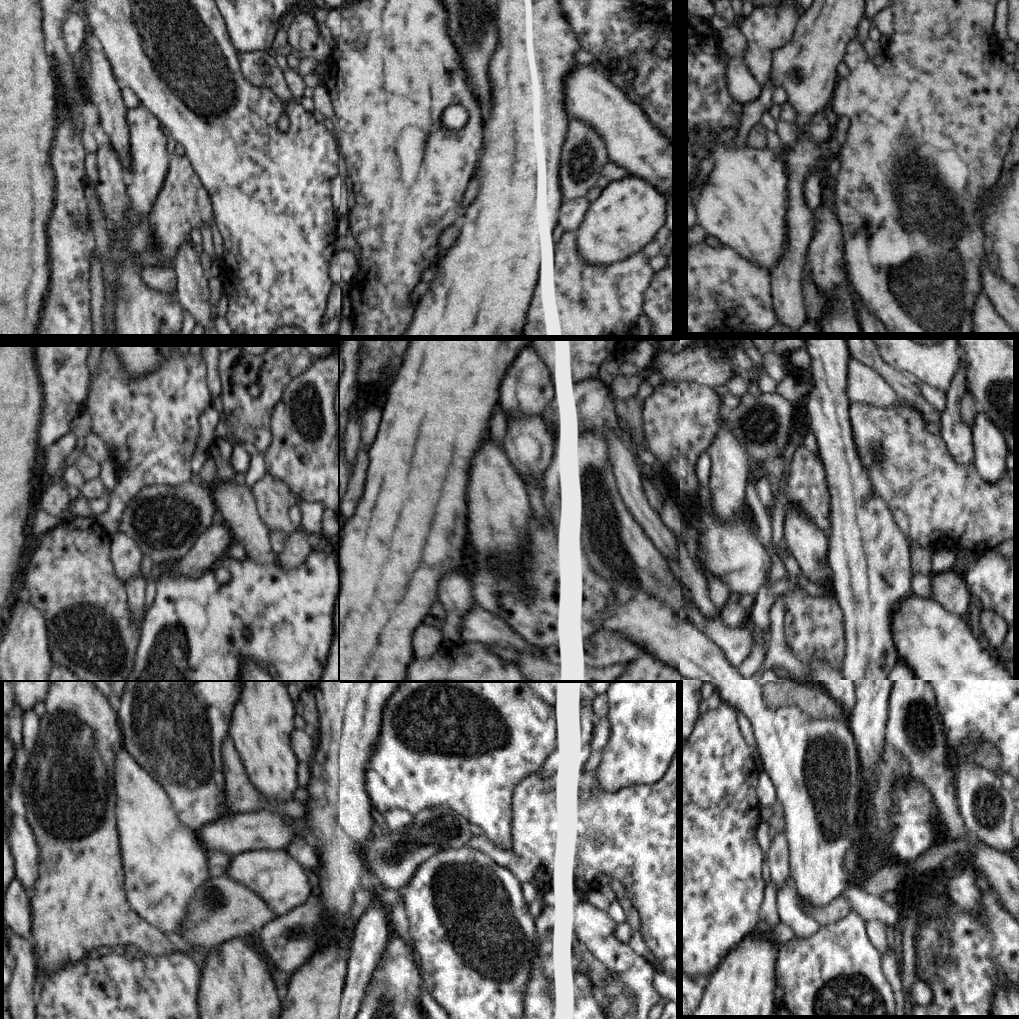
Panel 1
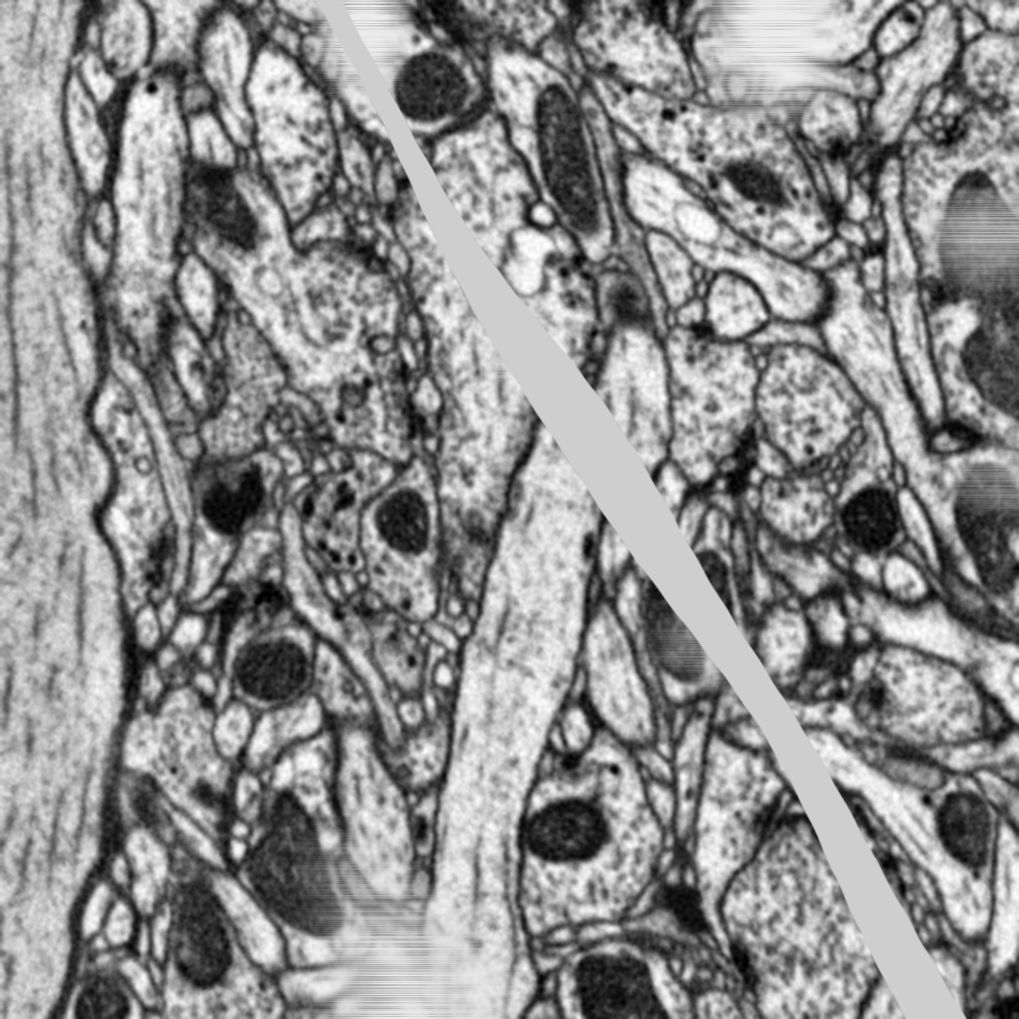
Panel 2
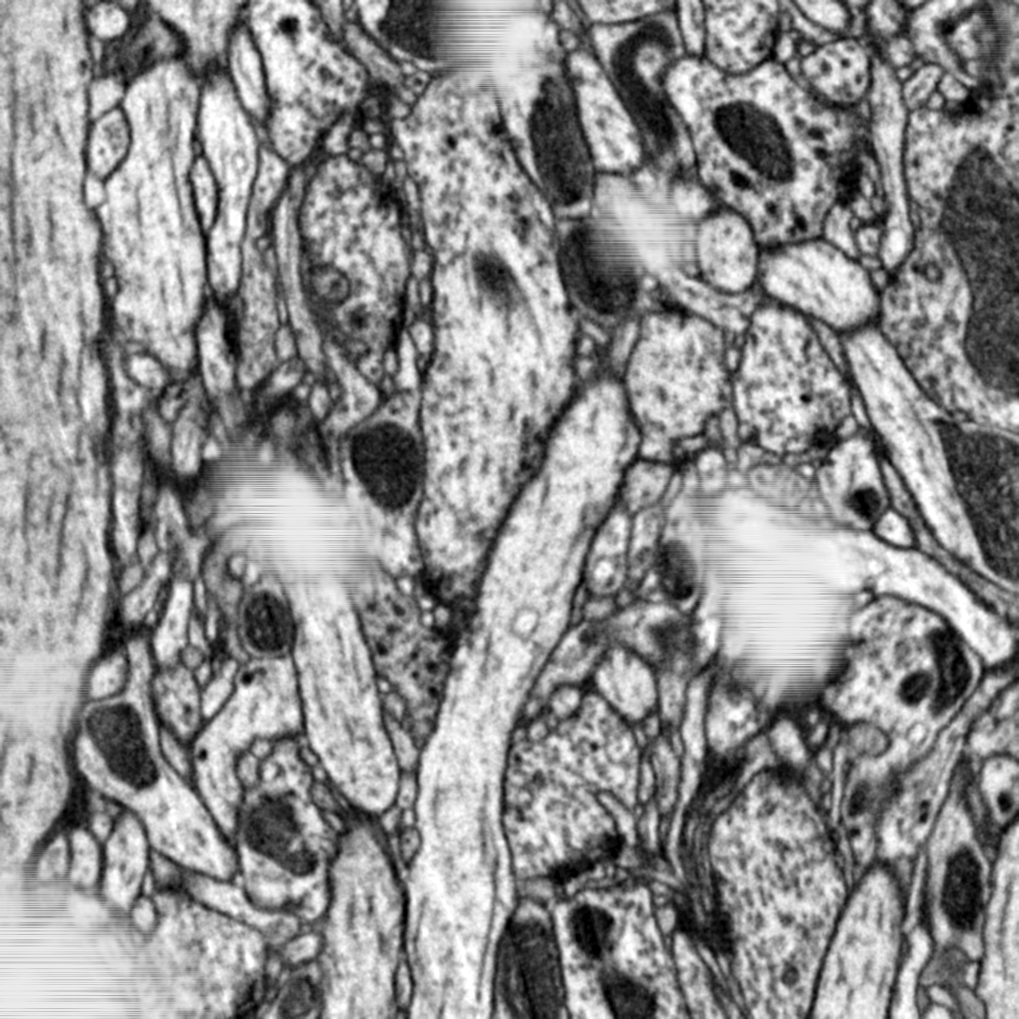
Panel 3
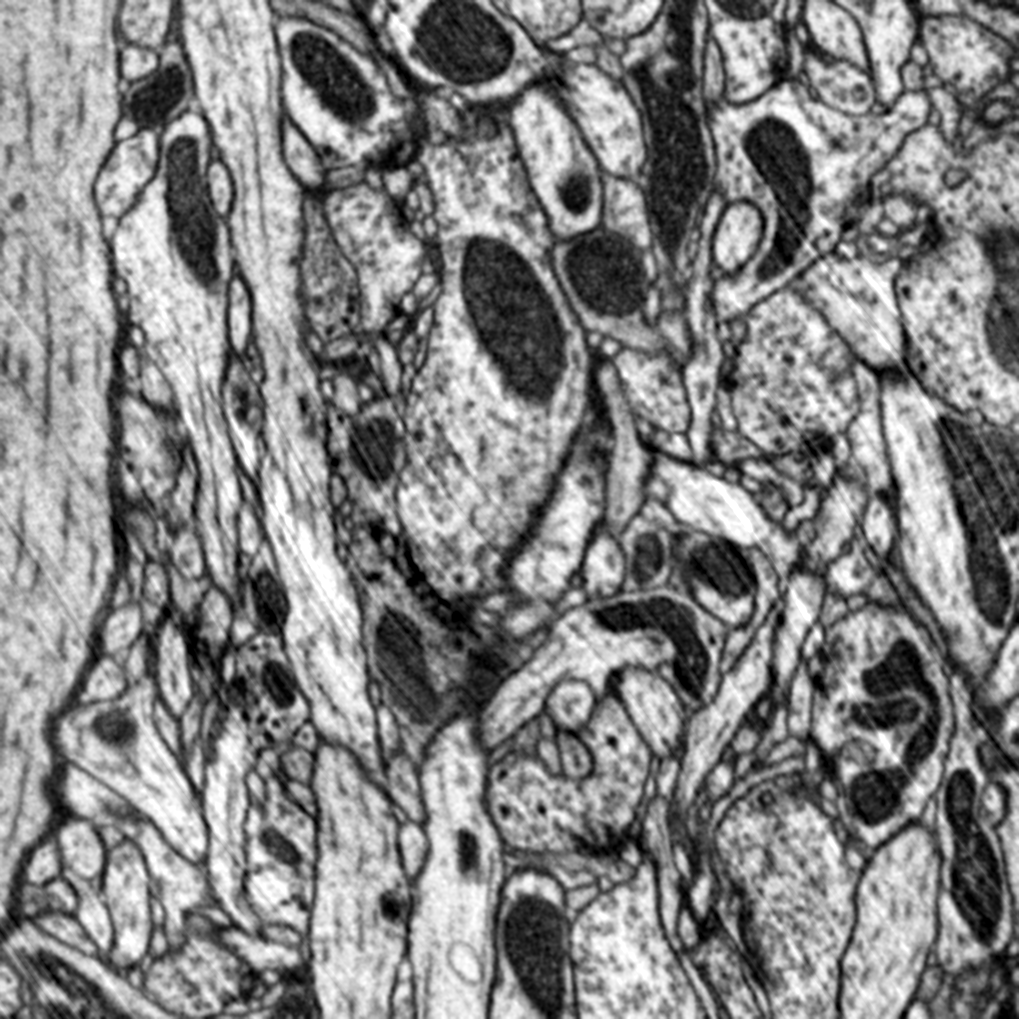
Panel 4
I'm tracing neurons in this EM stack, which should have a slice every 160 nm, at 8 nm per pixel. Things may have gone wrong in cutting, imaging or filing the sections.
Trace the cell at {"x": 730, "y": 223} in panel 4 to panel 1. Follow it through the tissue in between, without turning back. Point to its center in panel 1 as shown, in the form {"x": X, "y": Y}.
{"x": 623, "y": 220}

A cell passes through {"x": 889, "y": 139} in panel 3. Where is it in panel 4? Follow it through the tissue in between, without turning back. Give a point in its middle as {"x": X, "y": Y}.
{"x": 879, "y": 2}

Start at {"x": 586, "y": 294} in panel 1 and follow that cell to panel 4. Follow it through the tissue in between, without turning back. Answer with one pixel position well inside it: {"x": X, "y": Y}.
{"x": 652, "y": 386}

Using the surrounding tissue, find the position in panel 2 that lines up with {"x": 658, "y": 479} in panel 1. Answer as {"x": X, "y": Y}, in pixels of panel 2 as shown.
{"x": 766, "y": 562}

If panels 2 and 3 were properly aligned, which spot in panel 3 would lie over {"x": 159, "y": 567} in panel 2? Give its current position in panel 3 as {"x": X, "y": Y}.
{"x": 151, "y": 496}

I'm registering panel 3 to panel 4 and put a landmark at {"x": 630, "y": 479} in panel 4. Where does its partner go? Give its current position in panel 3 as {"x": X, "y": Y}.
{"x": 635, "y": 491}

